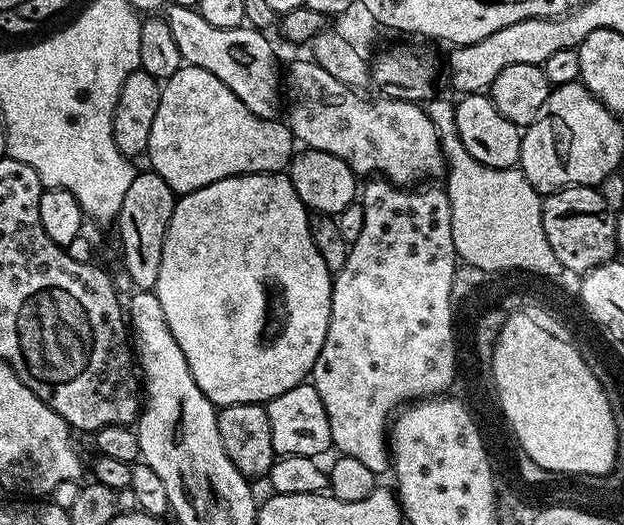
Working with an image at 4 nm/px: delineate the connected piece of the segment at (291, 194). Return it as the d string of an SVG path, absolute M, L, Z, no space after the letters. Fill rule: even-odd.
M285 172L244 173L241 177L225 177L191 193L181 194L175 200L172 219L168 223L164 239L164 255L160 259L160 279L156 292L160 307L164 307L164 319L176 343L180 343L180 351L184 351L184 359L188 363L192 379L196 379L196 387L204 391L204 395L214 406L265 403L276 395L284 395L284 391L292 391L292 387L303 384L313 374L320 347L324 347L324 339L328 335L333 290L330 269L324 263L320 251L316 251L316 243L312 243L310 213L306 204L296 195L296 187L292 187Z

